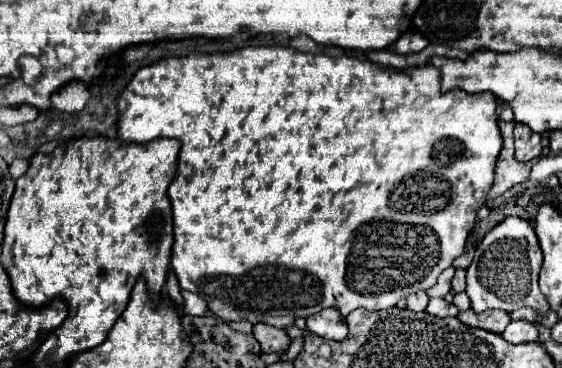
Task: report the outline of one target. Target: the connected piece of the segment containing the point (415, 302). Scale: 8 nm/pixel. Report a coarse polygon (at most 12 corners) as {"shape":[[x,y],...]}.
{"shape":[[415,292],[407,296],[407,310],[423,312],[427,294]]}

